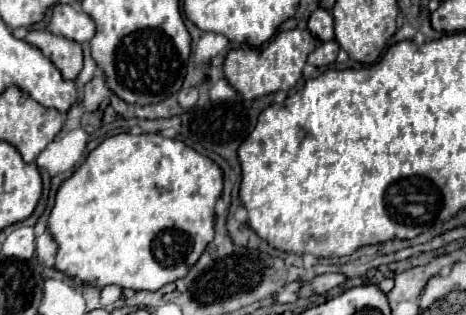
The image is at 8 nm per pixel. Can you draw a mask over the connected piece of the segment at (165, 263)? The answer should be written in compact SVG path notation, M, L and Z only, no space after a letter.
M118 134L112 136L108 140L104 140L96 150L92 150L88 154L88 158L84 160L84 164L60 186L58 194L56 194L56 204L50 212L48 218L48 230L52 232L54 240L58 242L58 254L56 254L56 270L64 272L70 278L80 278L82 282L96 286L96 288L104 288L110 284L116 284L120 288L132 288L132 290L158 290L164 284L170 284L174 280L180 280L188 274L188 270L196 264L196 260L202 256L204 248L212 242L214 238L214 204L222 194L222 180L224 180L224 172L222 168L212 162L210 158L198 154L194 148L186 146L180 140L172 140L172 138L164 138L162 134Z

